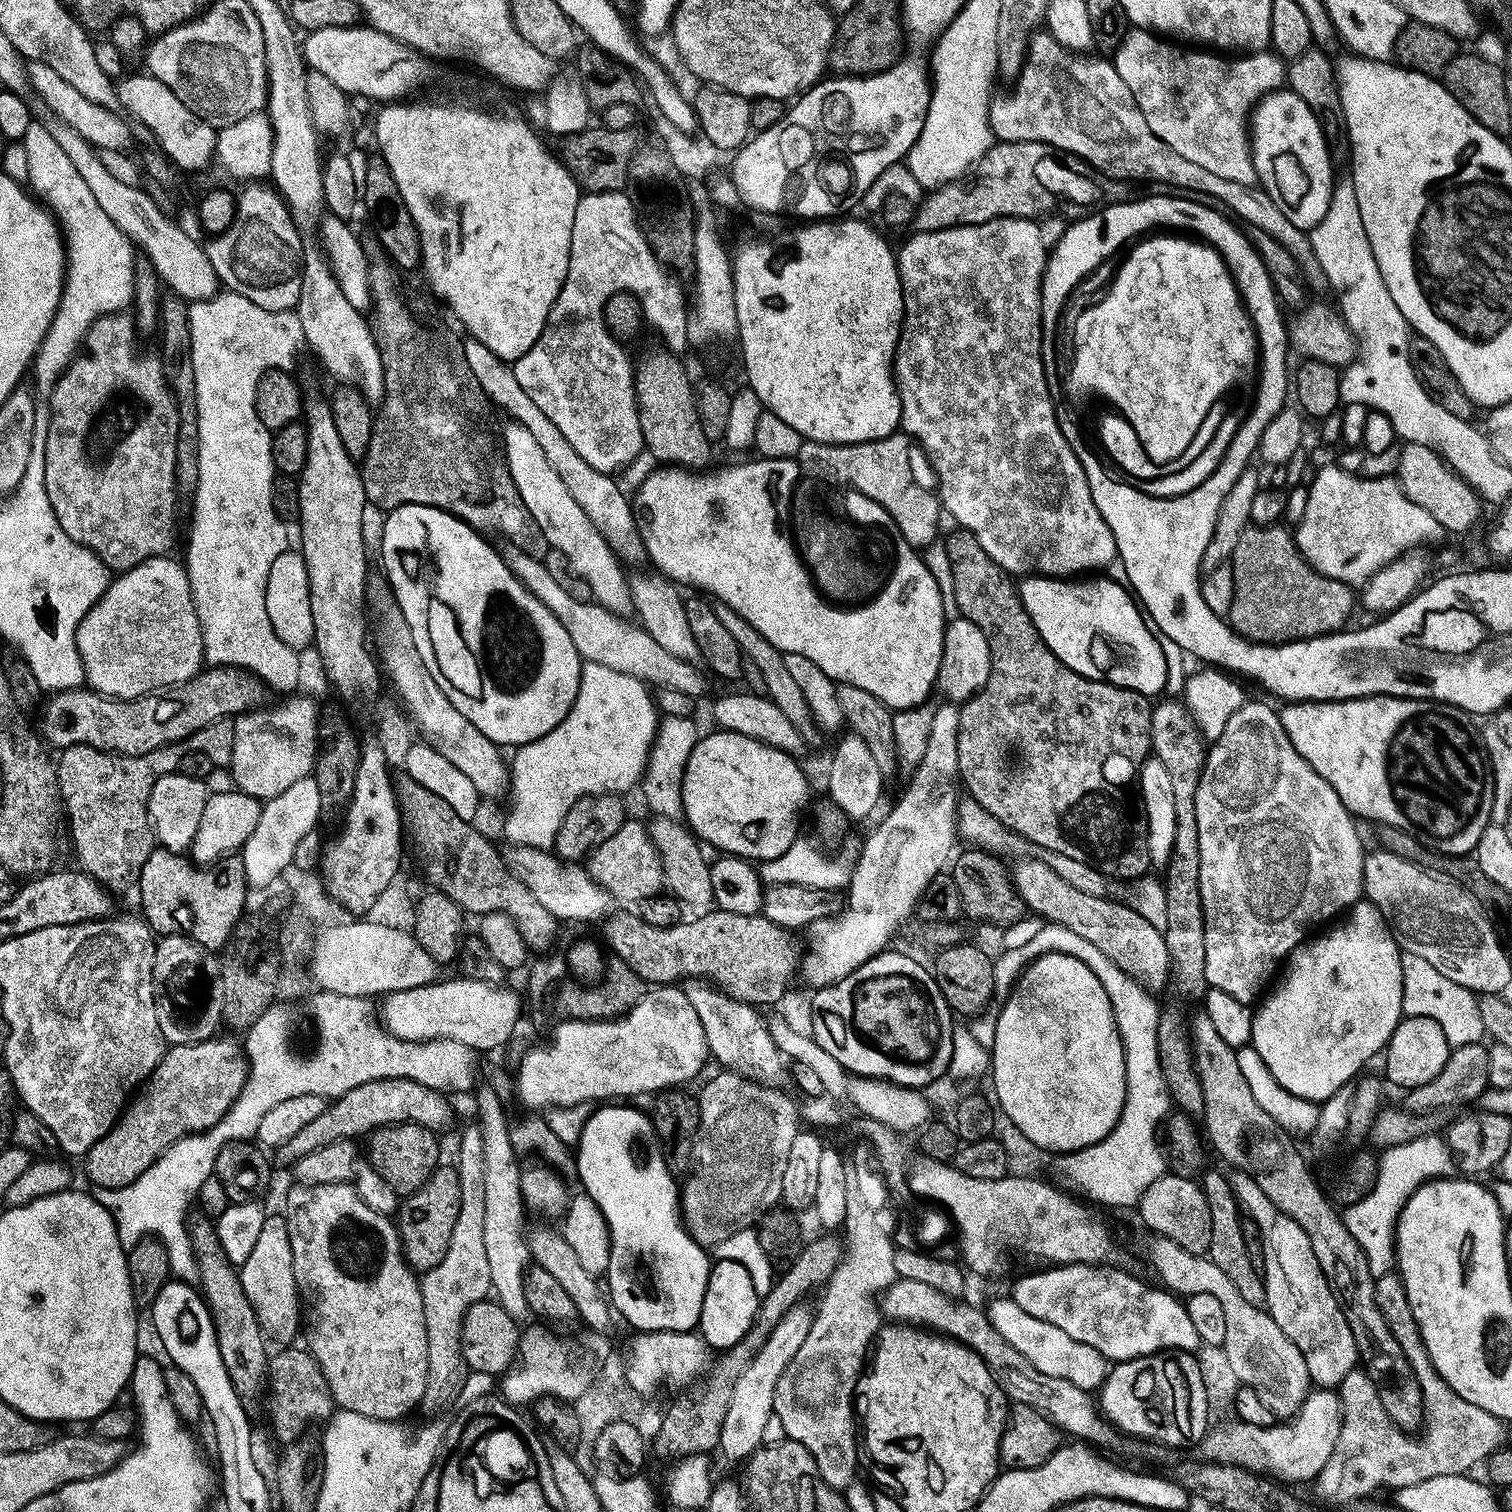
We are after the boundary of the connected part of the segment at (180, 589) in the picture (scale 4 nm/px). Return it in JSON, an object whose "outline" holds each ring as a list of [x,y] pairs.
{"outline":[[[172,558],[147,560],[138,566],[134,566],[129,572],[119,573],[109,583],[108,588],[102,594],[102,598],[98,598],[96,605],[88,611],[86,618],[82,618],[76,634],[82,634],[82,655],[80,657],[82,658],[82,666],[84,667],[84,679],[91,691],[101,692],[103,696],[111,696],[113,700],[133,700],[139,696],[146,696],[150,692],[164,690],[169,686],[186,682],[190,677],[201,671],[202,665],[206,660],[204,654],[204,630],[202,621],[200,621],[196,613],[196,603],[192,597],[194,584],[190,579],[190,572],[188,576],[187,570],[178,561],[168,559]]]}

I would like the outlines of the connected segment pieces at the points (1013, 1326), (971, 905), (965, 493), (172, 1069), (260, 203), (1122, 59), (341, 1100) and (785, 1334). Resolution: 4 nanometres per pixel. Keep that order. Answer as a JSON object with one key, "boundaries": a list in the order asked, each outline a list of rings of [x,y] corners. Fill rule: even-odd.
{"boundaries":[[[[1010,1298],[994,1301],[992,1305],[987,1305],[986,1311],[994,1330],[998,1330],[998,1334],[1002,1334],[1002,1338],[1006,1338],[1006,1342],[1010,1342],[1010,1346],[1014,1346],[1039,1372],[1050,1378],[1066,1378],[1089,1394],[1104,1385],[1110,1361],[1094,1350],[1094,1346],[1086,1346],[1086,1342],[1070,1338],[1070,1334],[1058,1330],[1058,1326],[1050,1326],[1050,1322],[1042,1322],[1042,1318],[1034,1318],[1034,1314],[1026,1314],[1026,1310]]],[[[975,846],[967,849],[960,857],[957,855],[950,864],[950,875],[958,886],[960,906],[965,917],[972,920],[985,920],[988,924],[1012,924],[1026,909],[1022,898],[1012,884],[1009,869],[999,855]]],[[[1003,216],[997,220],[991,220],[985,224],[978,226],[962,226],[961,228],[947,228],[946,230],[938,230],[937,232],[916,232],[912,237],[901,246],[900,252],[898,248],[898,267],[900,270],[900,285],[904,291],[904,323],[900,329],[900,341],[896,343],[896,356],[894,359],[894,379],[896,382],[896,390],[900,393],[900,411],[906,417],[908,428],[907,431],[914,437],[918,443],[924,447],[924,452],[928,455],[928,460],[932,463],[932,468],[936,471],[936,480],[940,483],[938,487],[938,499],[942,505],[943,511],[948,512],[957,520],[961,529],[972,532],[978,538],[978,542],[982,546],[982,550],[986,550],[986,554],[990,554],[990,558],[994,558],[994,562],[1000,568],[1004,569],[1009,574],[1035,574],[1046,577],[1063,577],[1076,578],[1081,574],[1092,574],[1100,568],[1107,569],[1111,560],[1117,559],[1116,543],[1114,542],[1114,534],[1110,530],[1110,526],[1106,526],[1106,518],[1102,518],[1102,514],[1098,510],[1098,506],[1094,506],[1094,494],[1090,494],[1090,482],[1086,478],[1086,470],[1082,466],[1082,462],[1078,462],[1076,452],[1070,446],[1070,442],[1066,442],[1066,438],[1062,434],[1062,430],[1058,426],[1058,418],[1056,417],[1056,406],[1052,402],[1052,395],[1048,392],[1048,379],[1044,373],[1044,354],[1042,351],[1042,329],[1040,327],[1040,283],[1044,277],[1044,266],[1046,263],[1046,244],[1044,248],[1044,236],[1040,233],[1039,223],[1036,220],[1027,220],[1026,218],[1018,218],[1017,216]],[[991,424],[1020,424],[1020,440],[984,440],[984,428],[988,428]]],[[[224,1035],[193,1044],[173,1044],[165,1051],[138,1095],[120,1113],[119,1120],[83,1157],[84,1172],[97,1189],[125,1188],[174,1141],[205,1132],[228,1113],[247,1080],[248,1059],[241,1041],[236,1041],[235,1035]]],[[[252,182],[244,193],[239,193],[236,201],[236,217],[232,225],[218,237],[209,239],[206,251],[216,271],[219,283],[225,289],[250,298],[254,306],[271,312],[291,312],[300,300],[300,273],[304,263],[304,240],[301,229],[292,220],[292,213],[275,187],[263,188],[263,183]]],[[[1135,26],[1129,27],[1124,40],[1116,48],[1114,63],[1117,74],[1132,94],[1134,103],[1148,115],[1154,134],[1158,134],[1170,149],[1187,162],[1202,166],[1218,178],[1242,182],[1246,186],[1257,183],[1256,168],[1252,164],[1250,121],[1257,104],[1271,92],[1279,92],[1286,84],[1286,61],[1275,51],[1261,50],[1241,55],[1241,60],[1231,60],[1231,55],[1217,54],[1212,50],[1195,52],[1195,47],[1179,48],[1179,43],[1161,38],[1157,33]]],[[[402,1077],[365,1082],[329,1103],[318,1118],[302,1126],[294,1138],[275,1149],[274,1156],[282,1163],[292,1166],[297,1160],[306,1158],[306,1154],[322,1150],[322,1146],[330,1146],[339,1140],[355,1141],[356,1136],[367,1137],[377,1128],[391,1124],[417,1124],[433,1130],[448,1128],[452,1124],[452,1108],[448,1105],[447,1098],[443,1091],[436,1091],[430,1086]]],[[[801,1302],[784,1314],[782,1320],[775,1326],[774,1332],[770,1334],[770,1338],[766,1340],[766,1344],[762,1346],[762,1350],[754,1358],[754,1362],[740,1376],[734,1387],[718,1444],[718,1452],[726,1461],[741,1463],[763,1445],[766,1422],[774,1414],[773,1400],[778,1378],[785,1372],[790,1359],[794,1358],[802,1343],[806,1342],[806,1335],[812,1329],[816,1317],[815,1311],[812,1312],[807,1304]]]]}

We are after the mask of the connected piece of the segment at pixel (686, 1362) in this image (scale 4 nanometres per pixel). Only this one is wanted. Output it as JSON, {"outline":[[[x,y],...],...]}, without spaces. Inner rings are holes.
{"outline":[[[642,1332],[633,1335],[632,1353],[627,1353],[626,1365],[628,1375],[627,1387],[637,1396],[652,1398],[652,1395],[663,1386],[664,1383],[673,1384],[676,1390],[684,1390],[687,1384],[692,1384],[696,1379],[703,1377],[709,1371],[714,1360],[713,1349],[700,1334],[690,1332]]]}

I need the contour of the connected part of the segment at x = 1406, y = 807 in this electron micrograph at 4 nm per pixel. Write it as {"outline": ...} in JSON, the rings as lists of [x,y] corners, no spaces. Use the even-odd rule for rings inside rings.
{"outline":[[[1364,696],[1361,700],[1317,700],[1315,702],[1288,702],[1279,709],[1280,721],[1286,730],[1286,734],[1290,738],[1290,742],[1294,746],[1294,750],[1298,750],[1298,754],[1302,754],[1302,758],[1306,758],[1306,762],[1312,769],[1317,772],[1322,778],[1326,778],[1326,782],[1330,782],[1330,786],[1338,794],[1338,798],[1342,798],[1342,802],[1347,806],[1348,811],[1352,813],[1353,817],[1361,818],[1365,816],[1368,820],[1376,820],[1377,825],[1389,824],[1395,828],[1401,828],[1407,832],[1412,832],[1414,835],[1423,838],[1428,842],[1436,842],[1432,840],[1448,840],[1446,851],[1449,856],[1466,856],[1475,853],[1478,846],[1478,838],[1482,838],[1482,830],[1486,830],[1486,826],[1492,823],[1492,807],[1494,806],[1494,778],[1492,777],[1492,765],[1486,762],[1486,753],[1484,751],[1484,742],[1481,733],[1476,732],[1476,728],[1472,725],[1473,717],[1465,712],[1462,708],[1457,708],[1454,704],[1445,704],[1434,700],[1414,700],[1407,696]]]}

